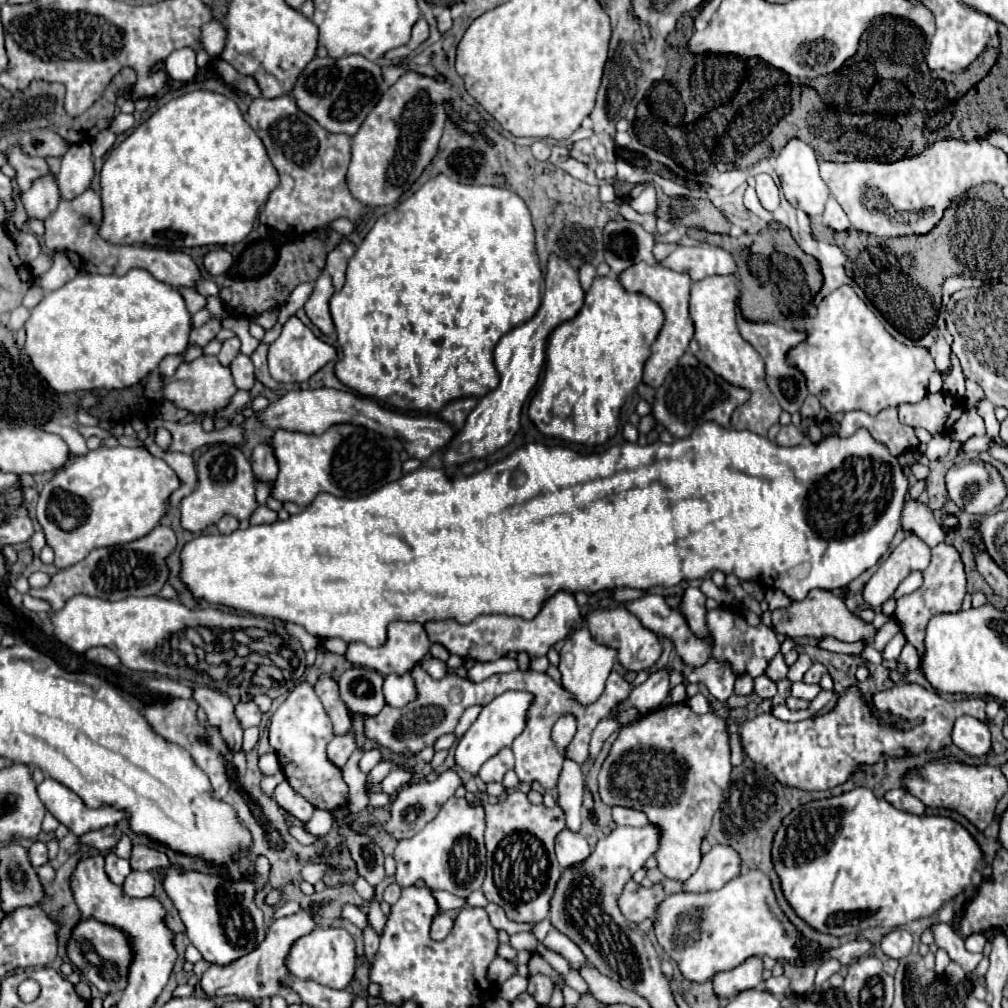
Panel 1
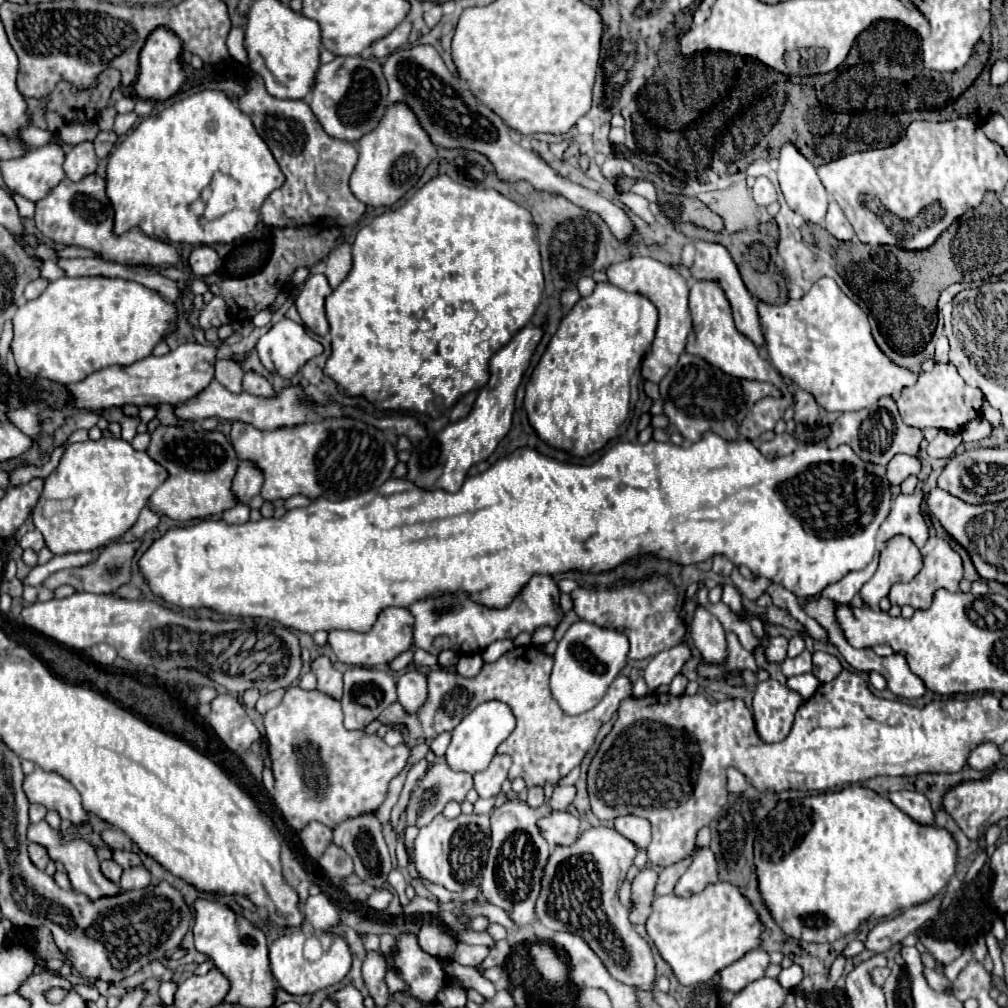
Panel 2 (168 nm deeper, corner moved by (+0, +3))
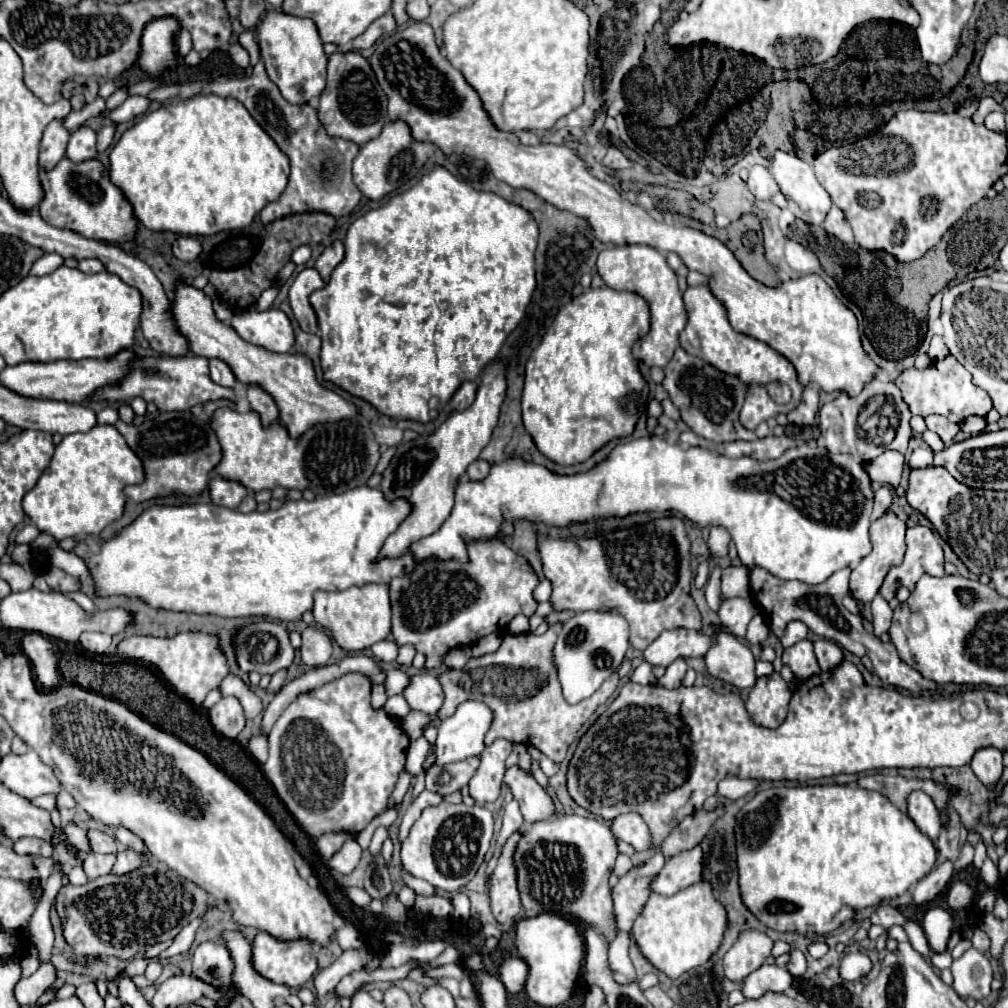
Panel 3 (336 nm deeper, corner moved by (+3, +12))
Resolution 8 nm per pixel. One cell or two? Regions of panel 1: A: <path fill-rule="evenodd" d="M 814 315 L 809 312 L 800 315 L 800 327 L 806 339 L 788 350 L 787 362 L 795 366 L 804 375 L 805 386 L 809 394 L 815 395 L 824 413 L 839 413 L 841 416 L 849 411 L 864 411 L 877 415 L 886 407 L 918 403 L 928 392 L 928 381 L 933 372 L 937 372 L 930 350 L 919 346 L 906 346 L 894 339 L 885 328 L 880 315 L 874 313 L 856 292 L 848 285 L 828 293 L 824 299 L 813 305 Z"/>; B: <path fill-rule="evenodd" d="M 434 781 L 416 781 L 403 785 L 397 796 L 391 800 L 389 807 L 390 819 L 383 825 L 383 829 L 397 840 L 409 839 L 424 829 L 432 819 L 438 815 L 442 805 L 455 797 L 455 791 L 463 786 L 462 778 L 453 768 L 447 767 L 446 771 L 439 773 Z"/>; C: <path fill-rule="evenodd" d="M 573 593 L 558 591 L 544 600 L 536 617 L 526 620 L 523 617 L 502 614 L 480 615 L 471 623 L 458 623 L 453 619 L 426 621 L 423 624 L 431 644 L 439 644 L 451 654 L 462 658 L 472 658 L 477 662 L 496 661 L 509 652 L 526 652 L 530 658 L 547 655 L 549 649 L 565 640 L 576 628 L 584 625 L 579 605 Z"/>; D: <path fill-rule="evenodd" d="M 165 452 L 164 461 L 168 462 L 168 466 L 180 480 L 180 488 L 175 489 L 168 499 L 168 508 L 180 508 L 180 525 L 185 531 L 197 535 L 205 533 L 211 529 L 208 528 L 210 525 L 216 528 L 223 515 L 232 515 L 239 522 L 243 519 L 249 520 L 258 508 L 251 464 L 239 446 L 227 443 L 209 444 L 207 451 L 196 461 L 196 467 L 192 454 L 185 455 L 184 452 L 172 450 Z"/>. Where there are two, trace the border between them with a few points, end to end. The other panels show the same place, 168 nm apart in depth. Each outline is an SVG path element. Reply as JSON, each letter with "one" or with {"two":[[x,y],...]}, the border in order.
{"A":"one","B":"one","C":"one","D":{"two":[[195,467],[196,486],[179,501],[179,506]]}}

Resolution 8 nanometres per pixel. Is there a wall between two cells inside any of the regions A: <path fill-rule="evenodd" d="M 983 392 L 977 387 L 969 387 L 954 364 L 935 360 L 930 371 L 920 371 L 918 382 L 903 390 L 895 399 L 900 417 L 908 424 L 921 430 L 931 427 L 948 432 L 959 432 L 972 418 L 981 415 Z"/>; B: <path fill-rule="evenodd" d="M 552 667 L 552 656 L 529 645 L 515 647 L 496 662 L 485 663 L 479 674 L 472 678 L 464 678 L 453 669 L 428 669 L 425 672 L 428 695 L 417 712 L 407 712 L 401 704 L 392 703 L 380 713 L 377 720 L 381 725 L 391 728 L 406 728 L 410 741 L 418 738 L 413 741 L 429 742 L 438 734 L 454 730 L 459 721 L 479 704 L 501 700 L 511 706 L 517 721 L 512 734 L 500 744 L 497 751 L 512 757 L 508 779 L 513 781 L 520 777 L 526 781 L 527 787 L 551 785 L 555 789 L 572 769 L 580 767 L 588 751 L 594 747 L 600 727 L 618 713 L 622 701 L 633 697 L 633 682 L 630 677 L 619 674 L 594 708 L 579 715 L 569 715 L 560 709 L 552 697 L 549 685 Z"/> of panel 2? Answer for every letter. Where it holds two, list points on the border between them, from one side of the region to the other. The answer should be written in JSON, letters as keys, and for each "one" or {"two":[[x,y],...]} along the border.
{"A":"one","B":"one"}

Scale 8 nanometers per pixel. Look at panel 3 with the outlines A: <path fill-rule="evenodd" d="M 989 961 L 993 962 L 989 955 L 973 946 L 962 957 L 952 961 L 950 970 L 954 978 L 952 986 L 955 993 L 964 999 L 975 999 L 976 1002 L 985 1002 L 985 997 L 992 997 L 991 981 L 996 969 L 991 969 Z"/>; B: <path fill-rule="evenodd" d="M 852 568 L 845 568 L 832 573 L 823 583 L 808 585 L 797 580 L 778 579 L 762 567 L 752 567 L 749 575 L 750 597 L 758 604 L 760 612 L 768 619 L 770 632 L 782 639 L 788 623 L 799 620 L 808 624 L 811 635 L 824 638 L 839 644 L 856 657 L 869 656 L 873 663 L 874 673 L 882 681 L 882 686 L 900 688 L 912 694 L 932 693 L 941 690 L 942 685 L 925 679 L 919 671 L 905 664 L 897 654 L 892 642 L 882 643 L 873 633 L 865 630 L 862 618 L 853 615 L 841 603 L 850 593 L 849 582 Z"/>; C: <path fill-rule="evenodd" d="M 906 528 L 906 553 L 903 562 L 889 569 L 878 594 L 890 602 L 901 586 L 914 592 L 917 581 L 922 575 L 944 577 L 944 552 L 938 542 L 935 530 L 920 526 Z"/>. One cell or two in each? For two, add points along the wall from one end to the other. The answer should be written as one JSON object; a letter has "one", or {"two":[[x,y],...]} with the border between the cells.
{"A":"one","B":"one","C":"one"}

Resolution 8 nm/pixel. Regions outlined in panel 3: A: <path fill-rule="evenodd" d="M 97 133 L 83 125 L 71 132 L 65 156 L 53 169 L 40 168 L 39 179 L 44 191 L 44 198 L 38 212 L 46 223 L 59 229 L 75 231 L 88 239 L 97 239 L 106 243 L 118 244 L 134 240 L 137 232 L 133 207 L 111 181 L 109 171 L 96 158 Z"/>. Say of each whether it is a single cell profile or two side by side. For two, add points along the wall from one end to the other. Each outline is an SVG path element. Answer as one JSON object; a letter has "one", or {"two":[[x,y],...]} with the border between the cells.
{"A":{"two":[[65,156],[74,162],[95,158]]}}

